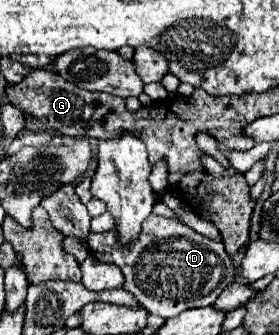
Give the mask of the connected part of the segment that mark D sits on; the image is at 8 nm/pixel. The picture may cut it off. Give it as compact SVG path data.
M155 214L145 220L141 236L133 244L119 248L113 230L103 234L91 232L89 250L97 260L117 264L125 276L123 288L129 290L147 312L163 318L173 318L189 308L211 306L221 290L235 278L235 264L225 252L223 242L201 236L177 220Z

